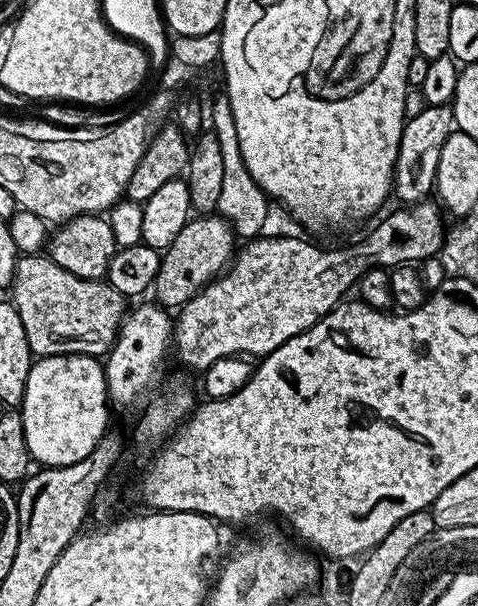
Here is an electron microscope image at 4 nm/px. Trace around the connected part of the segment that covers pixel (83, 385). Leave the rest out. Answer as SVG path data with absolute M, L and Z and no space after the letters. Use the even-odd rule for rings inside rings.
M88 353L37 357L27 375L27 391L19 407L30 458L41 467L87 459L110 428L109 409L105 367L98 358Z

